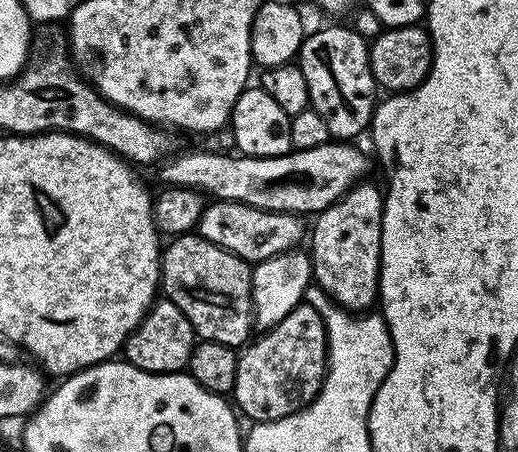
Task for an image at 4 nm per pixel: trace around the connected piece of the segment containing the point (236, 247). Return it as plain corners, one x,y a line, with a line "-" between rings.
220,199
204,206
197,231
205,241
213,241
213,245
232,251
237,257
254,265
269,257
277,257
277,253
296,250
302,244
299,242
305,239
303,223
304,220
298,215
266,211
248,203
232,203
230,199

